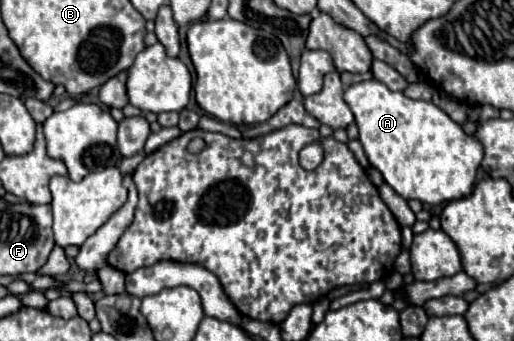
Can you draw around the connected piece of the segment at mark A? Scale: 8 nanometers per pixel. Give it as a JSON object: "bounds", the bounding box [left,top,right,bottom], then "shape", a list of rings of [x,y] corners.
{"bounds":[343,79,483,205],"shape":[[[375,79],[353,83],[345,89],[343,99],[355,115],[359,141],[369,163],[403,199],[439,205],[467,197],[473,191],[483,147],[475,137],[465,135],[461,125],[435,103],[409,99],[401,91],[391,91]]]}

